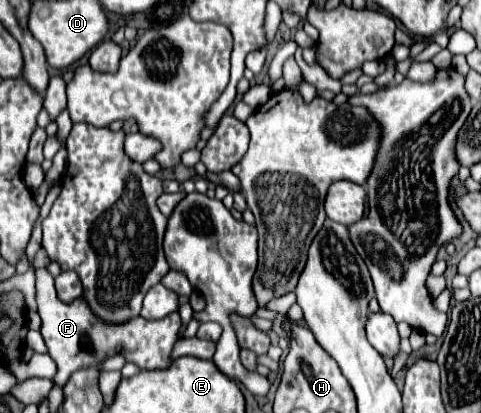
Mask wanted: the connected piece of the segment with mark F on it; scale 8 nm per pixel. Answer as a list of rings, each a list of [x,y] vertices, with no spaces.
[[[47,268],[36,270],[36,300],[38,300],[38,314],[42,318],[42,336],[48,346],[48,354],[58,364],[58,372],[52,378],[56,386],[64,386],[70,374],[84,366],[94,366],[98,360],[104,360],[116,352],[124,352],[128,362],[138,364],[142,370],[160,370],[168,368],[170,364],[170,352],[174,342],[180,338],[180,316],[178,312],[168,314],[160,320],[144,320],[134,318],[132,322],[126,322],[126,326],[108,326],[100,324],[100,320],[88,310],[88,304],[84,298],[78,298],[70,304],[60,302],[56,296],[55,281]]]

